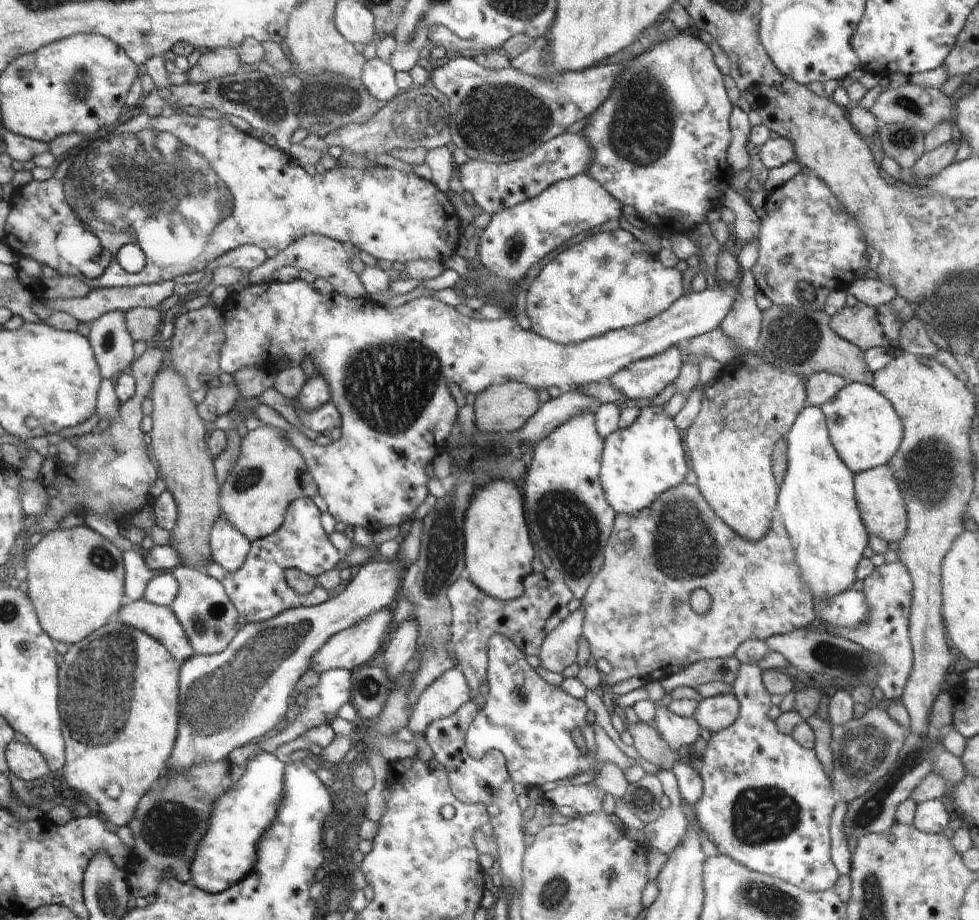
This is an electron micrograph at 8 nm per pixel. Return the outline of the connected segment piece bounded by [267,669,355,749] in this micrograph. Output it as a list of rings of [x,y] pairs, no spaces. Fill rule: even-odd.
[[[348,669],[327,670],[319,678],[318,685],[311,688],[307,708],[299,713],[292,726],[281,730],[275,738],[267,740],[267,745],[271,749],[282,745],[283,742],[294,740],[312,727],[327,724],[327,720],[332,715],[336,716],[340,706],[354,698],[355,692],[350,682],[352,676]]]

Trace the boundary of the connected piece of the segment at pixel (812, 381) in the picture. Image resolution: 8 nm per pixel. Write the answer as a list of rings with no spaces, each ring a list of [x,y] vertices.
[[[818,371],[805,380],[807,404],[819,407],[832,400],[848,381],[837,374]]]

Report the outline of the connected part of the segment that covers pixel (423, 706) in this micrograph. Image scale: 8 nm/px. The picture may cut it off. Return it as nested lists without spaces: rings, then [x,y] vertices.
[[[457,668],[447,670],[417,698],[411,712],[409,729],[424,734],[434,721],[452,716],[471,698],[471,687]]]

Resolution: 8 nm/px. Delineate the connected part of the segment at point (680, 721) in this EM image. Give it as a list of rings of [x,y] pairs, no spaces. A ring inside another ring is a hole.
[[[659,700],[655,704],[654,726],[660,736],[669,744],[670,748],[677,750],[682,746],[690,746],[700,736],[700,725],[694,717],[683,717],[674,714],[667,707],[666,700]]]

